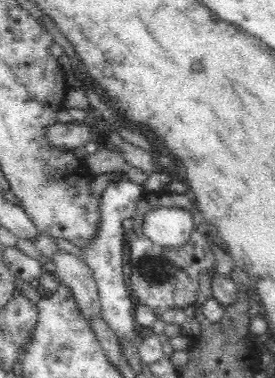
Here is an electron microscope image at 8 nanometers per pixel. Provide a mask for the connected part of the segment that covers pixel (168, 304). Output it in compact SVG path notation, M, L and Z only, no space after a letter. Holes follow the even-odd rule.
M166 190L157 193L145 194L143 199L138 201L137 208L131 216L133 229L128 233L128 247L130 247L130 264L132 274L131 296L136 304L146 305L154 311L157 317L166 313L167 309L177 307L183 309L186 306L193 306L197 301L199 291L200 272L209 270L210 275L216 274L216 259L210 249L210 243L206 237L198 231L198 226L204 222L203 215L198 211L191 194L172 194ZM160 204L162 207L177 207L185 209L192 214L195 229L190 235L190 241L182 247L160 247L154 244L143 233L143 224L146 212L153 206Z

